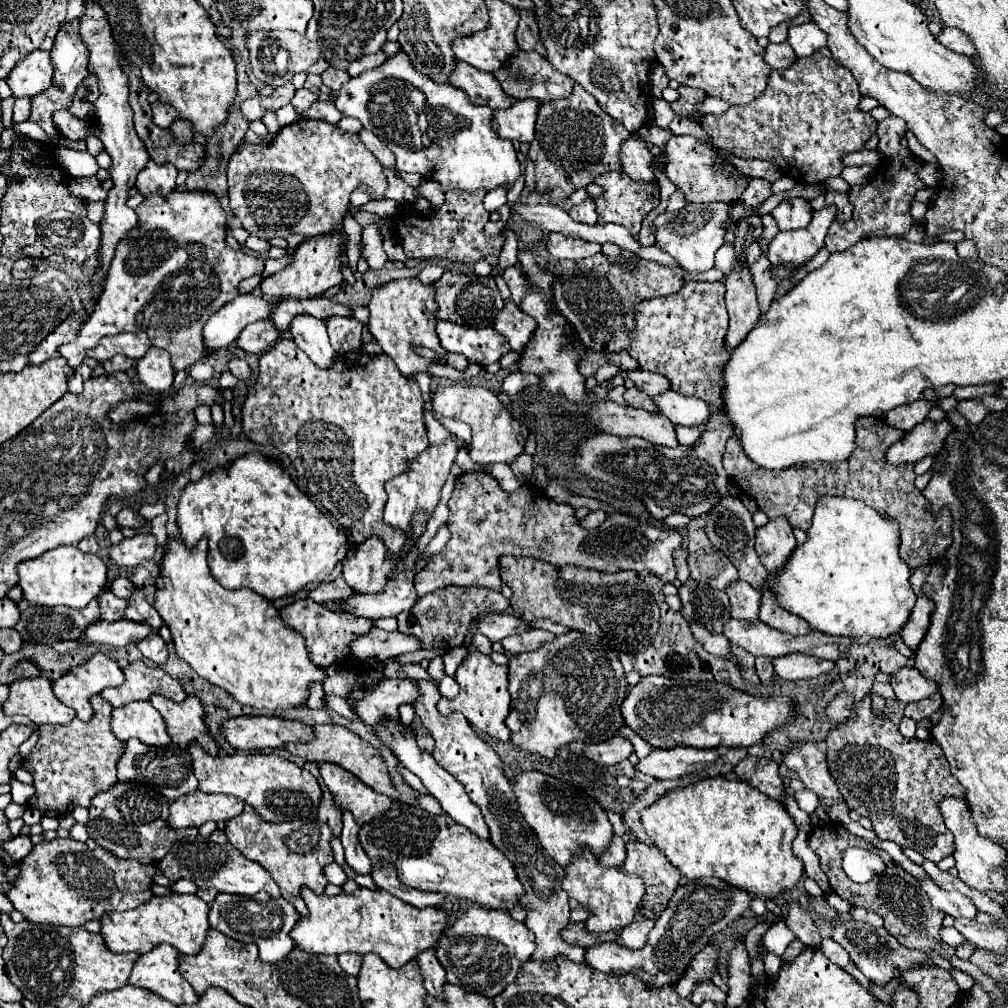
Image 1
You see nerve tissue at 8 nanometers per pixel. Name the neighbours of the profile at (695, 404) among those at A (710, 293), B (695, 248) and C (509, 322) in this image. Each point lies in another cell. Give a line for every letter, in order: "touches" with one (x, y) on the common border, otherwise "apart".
A: touches (693, 396)
B: apart
C: apart

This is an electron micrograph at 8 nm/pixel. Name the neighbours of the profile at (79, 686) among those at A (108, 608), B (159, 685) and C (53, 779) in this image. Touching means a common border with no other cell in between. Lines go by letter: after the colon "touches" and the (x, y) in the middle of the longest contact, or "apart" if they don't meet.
A: apart
B: touches (117, 685)
C: touches (92, 707)

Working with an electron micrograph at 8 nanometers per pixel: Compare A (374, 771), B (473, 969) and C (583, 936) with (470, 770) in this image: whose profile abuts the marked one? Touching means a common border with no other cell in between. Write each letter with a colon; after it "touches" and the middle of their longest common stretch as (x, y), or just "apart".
A: apart
B: touches (533, 939)
C: touches (568, 942)

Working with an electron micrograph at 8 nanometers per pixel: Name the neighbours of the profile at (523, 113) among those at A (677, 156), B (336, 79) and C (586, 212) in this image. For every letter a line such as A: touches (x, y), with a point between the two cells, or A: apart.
A: apart
B: apart
C: apart

